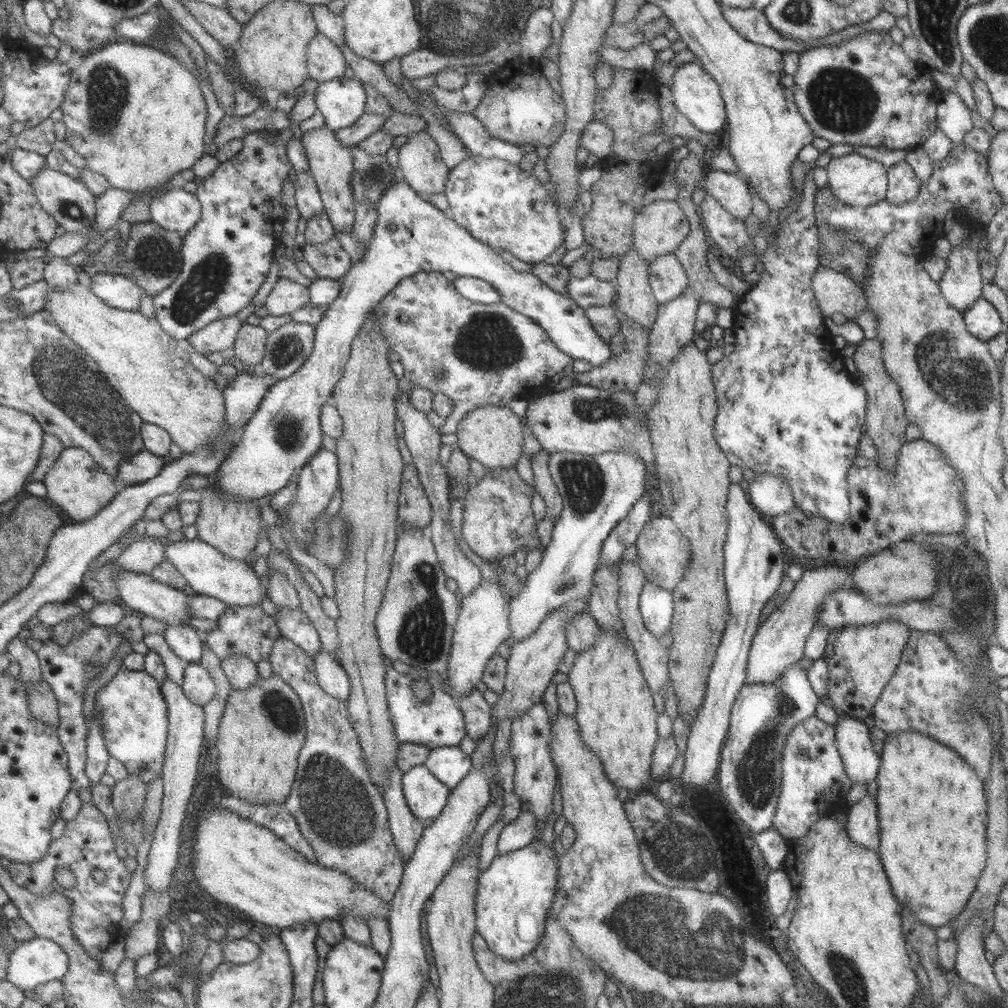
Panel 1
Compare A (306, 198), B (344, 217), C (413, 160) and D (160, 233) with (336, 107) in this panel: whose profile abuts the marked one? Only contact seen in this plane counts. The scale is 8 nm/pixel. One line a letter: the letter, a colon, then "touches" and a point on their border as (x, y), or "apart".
A: apart
B: touches (328, 129)
C: apart
D: apart

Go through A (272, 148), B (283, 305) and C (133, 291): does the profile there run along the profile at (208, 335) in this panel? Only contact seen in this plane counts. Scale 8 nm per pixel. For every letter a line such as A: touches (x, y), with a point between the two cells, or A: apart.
A: touches (208, 323)
B: apart
C: apart

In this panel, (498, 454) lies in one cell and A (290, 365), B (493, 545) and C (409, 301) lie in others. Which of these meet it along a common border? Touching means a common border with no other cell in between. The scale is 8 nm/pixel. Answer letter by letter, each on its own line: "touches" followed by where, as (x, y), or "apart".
A: apart
B: touches (499, 469)
C: touches (476, 408)

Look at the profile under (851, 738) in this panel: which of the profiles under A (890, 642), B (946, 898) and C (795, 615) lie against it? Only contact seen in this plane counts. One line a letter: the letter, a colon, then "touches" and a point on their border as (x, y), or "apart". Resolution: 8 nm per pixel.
A: touches (853, 717)
B: touches (878, 767)
C: apart

